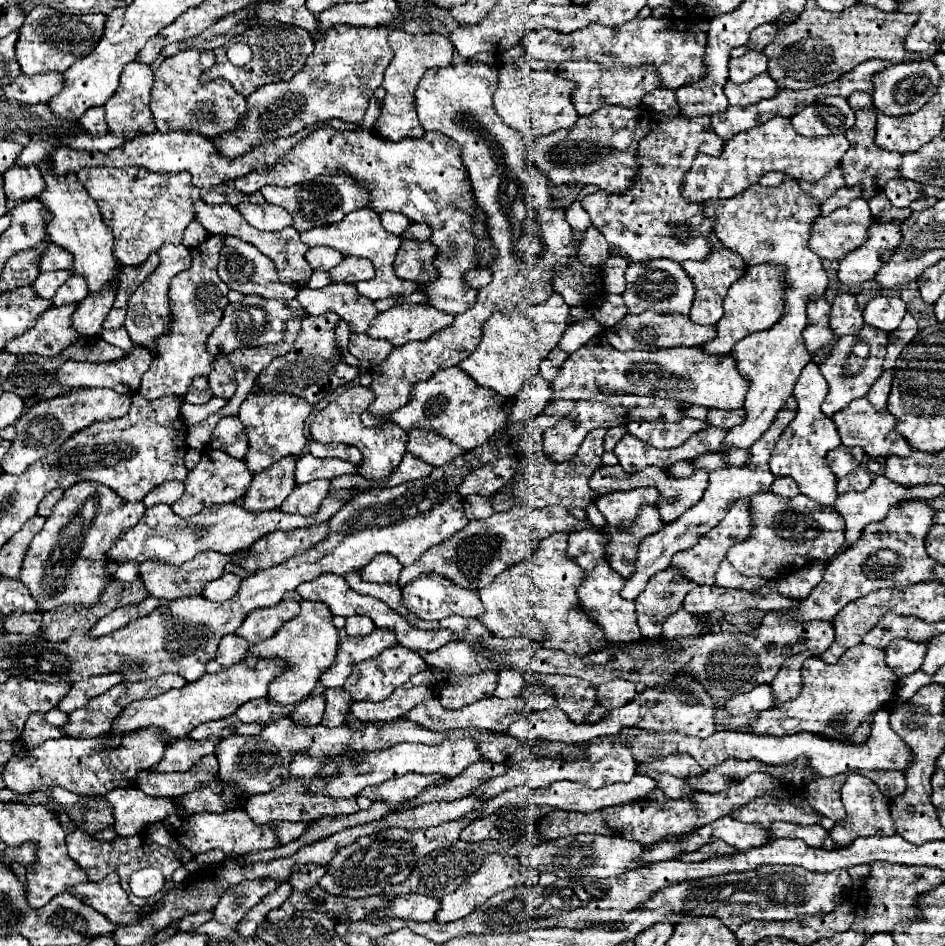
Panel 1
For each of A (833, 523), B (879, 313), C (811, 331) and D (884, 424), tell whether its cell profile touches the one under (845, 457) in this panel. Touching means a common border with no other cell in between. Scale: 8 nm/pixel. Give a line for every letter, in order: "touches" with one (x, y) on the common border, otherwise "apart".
A: apart
B: apart
C: apart
D: touches (856, 446)

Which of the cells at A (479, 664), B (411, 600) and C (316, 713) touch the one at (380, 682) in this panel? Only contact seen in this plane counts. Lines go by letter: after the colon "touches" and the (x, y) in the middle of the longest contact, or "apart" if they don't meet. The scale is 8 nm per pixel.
A: touches (423, 660)
B: apart
C: apart

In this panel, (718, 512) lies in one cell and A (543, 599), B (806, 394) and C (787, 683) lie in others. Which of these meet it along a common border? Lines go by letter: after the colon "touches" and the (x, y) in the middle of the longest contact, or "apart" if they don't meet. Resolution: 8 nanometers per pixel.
A: apart
B: touches (781, 435)
C: apart

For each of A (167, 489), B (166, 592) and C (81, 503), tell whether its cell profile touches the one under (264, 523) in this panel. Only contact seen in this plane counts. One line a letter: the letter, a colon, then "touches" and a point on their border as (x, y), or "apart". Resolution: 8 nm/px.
A: touches (159, 503)
B: touches (187, 560)
C: touches (119, 538)

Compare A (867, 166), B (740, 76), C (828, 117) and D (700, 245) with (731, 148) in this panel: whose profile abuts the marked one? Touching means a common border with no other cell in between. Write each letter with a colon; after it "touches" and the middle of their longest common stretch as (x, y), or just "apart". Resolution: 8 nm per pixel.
A: touches (846, 151)
B: apart
C: touches (812, 136)
D: touches (688, 171)

